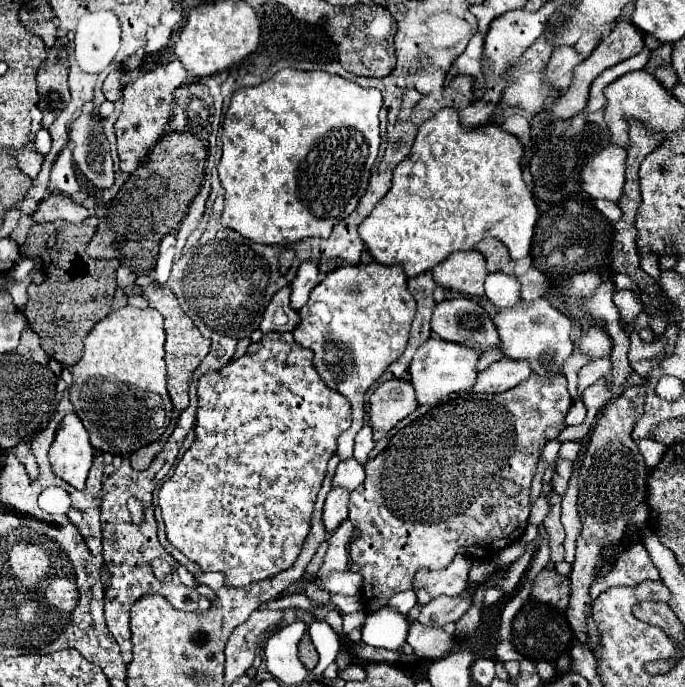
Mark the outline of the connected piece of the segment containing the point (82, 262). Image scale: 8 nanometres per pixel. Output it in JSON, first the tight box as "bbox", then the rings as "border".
{"bbox":[20,216,120,366],"border":[[[90,216],[82,224],[70,224],[70,222],[48,222],[48,224],[36,224],[30,228],[26,244],[20,246],[22,256],[40,256],[46,280],[40,286],[28,288],[28,304],[24,306],[24,316],[28,318],[28,324],[32,330],[40,336],[44,352],[58,360],[62,366],[74,366],[82,358],[84,338],[94,328],[96,322],[100,322],[104,316],[110,314],[112,296],[116,290],[116,270],[120,266],[118,260],[94,260],[86,254],[86,246],[90,244],[94,232],[98,226],[98,218]]]}

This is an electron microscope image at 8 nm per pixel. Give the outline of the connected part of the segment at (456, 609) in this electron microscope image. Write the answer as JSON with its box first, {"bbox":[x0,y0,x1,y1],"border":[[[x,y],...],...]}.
{"bbox":[418,588,472,626],"border":[[[472,588],[458,598],[438,596],[430,604],[422,606],[418,622],[424,626],[444,626],[448,622],[458,622],[458,618],[470,608],[470,604],[472,604]]]}

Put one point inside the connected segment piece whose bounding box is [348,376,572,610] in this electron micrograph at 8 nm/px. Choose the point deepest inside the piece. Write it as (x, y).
(445, 497)

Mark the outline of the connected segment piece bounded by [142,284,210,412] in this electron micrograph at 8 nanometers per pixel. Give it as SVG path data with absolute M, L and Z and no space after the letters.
M150 284L150 286L144 288L142 296L148 300L150 308L158 310L164 316L164 328L166 328L166 356L164 356L164 360L166 360L166 366L168 366L168 392L170 392L170 398L174 402L174 408L178 412L182 412L184 408L188 408L188 386L190 386L192 374L198 368L198 364L202 362L202 358L208 354L210 340L206 340L196 330L194 322L180 308L174 292L168 286Z

